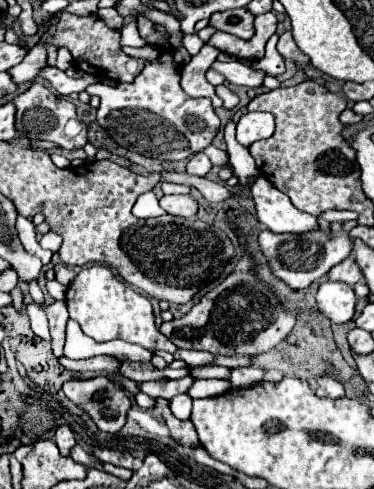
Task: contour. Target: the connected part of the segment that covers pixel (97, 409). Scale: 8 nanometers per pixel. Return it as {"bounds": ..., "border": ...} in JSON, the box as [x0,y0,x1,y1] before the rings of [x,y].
{"bounds":[63,379,131,433],"border":[[[71,379],[63,383],[63,393],[79,409],[89,413],[89,417],[101,431],[117,433],[125,425],[131,399],[127,391],[113,379]]]}

